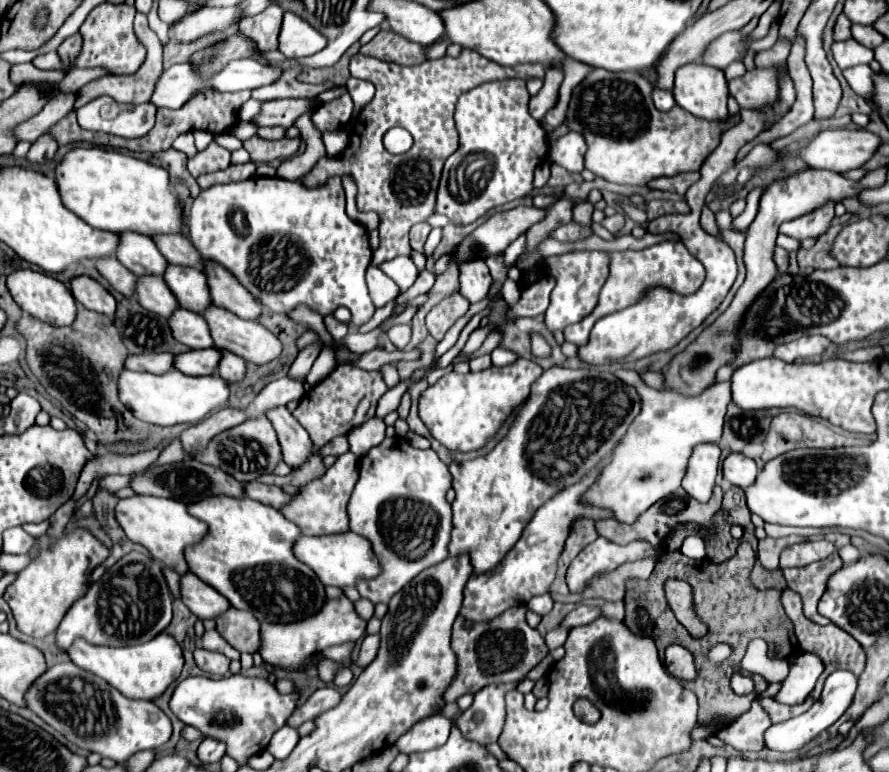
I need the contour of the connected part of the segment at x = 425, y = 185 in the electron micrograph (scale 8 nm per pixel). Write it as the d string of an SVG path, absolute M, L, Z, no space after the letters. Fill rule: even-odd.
M462 49L460 57L446 55L442 59L424 61L420 65L410 65L410 67L356 53L350 59L350 71L358 79L372 81L376 85L376 95L360 111L348 147L336 157L324 155L304 177L300 177L300 181L306 187L320 187L320 185L326 185L330 177L336 177L336 175L348 175L354 179L354 183L358 187L358 193L356 193L358 211L376 211L380 215L380 227L378 227L380 247L374 251L374 265L380 265L398 255L410 255L410 243L408 243L410 227L414 223L426 221L434 213L436 189L438 189L442 165L444 165L446 157L458 149L458 131L454 127L454 109L456 109L458 97L482 83L504 79L504 77L516 77L516 71L508 69L508 67L500 67L494 61L488 61L486 57L482 57L480 53L476 53L472 49ZM392 127L404 127L414 137L414 147L408 153L392 155L384 149L382 137Z

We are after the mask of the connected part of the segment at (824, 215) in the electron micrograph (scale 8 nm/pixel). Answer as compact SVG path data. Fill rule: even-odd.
M826 201L818 209L796 217L792 221L786 221L780 225L780 233L794 237L794 239L806 239L806 237L820 237L828 231L830 219L834 217L834 201Z

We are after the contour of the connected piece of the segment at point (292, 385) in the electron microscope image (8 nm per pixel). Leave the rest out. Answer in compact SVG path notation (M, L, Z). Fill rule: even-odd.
M290 375L280 377L272 383L268 383L252 401L252 409L246 411L246 419L256 419L256 417L264 417L270 409L276 409L280 405L290 403L292 399L300 399L304 395L302 389L304 381L296 381Z

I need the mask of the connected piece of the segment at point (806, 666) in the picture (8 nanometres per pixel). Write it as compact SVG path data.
M800 653L788 677L782 681L782 689L776 693L774 699L790 705L804 703L806 697L812 693L822 669L824 665L814 653Z

